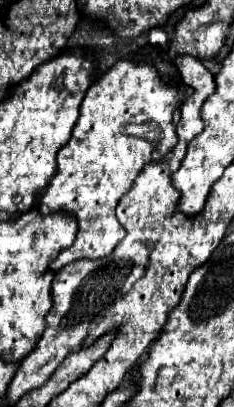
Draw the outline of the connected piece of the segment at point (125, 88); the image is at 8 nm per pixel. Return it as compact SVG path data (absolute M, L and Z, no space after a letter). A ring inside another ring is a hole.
M130 60L116 62L104 76L98 78L98 82L88 88L72 136L58 150L56 176L40 196L40 214L46 216L64 212L74 216L78 222L74 244L50 264L54 274L74 260L96 260L112 254L116 244L126 234L116 218L116 204L132 188L144 164L152 162L154 150L158 150L160 156L166 156L176 146L176 126L172 122L172 114L176 108L180 108L184 96L188 94L190 88L184 84L166 84L154 64ZM148 120L156 120L160 124L162 136L158 148L144 138L124 134L126 124L142 124Z

